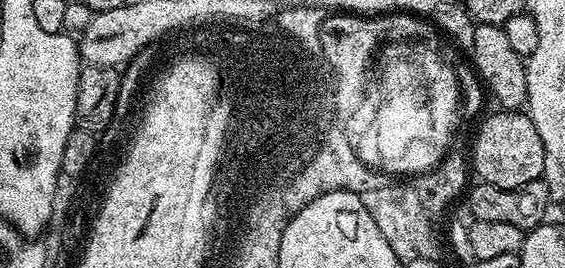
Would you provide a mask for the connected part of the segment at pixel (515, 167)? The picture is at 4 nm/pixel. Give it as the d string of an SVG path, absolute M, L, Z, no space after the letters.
M496 111L483 121L475 137L475 169L480 182L495 185L499 189L516 189L530 181L542 178L545 167L545 147L537 127L523 111Z

